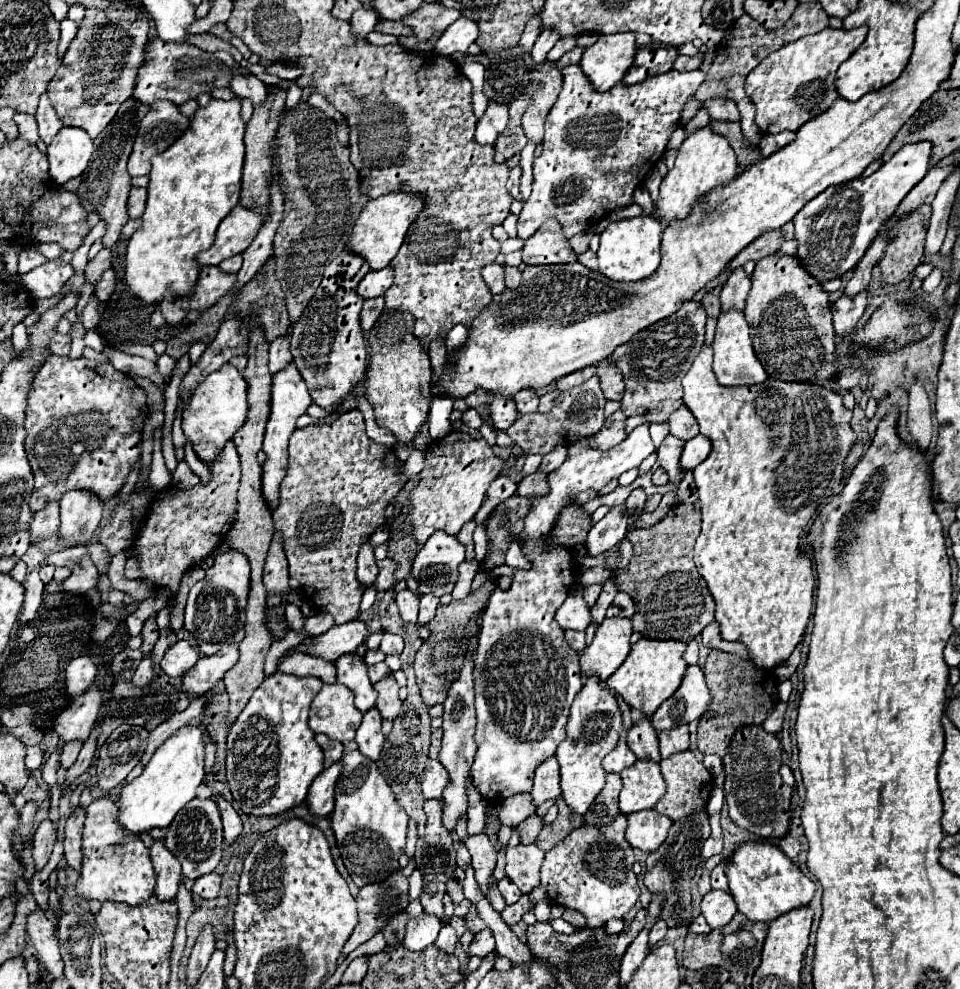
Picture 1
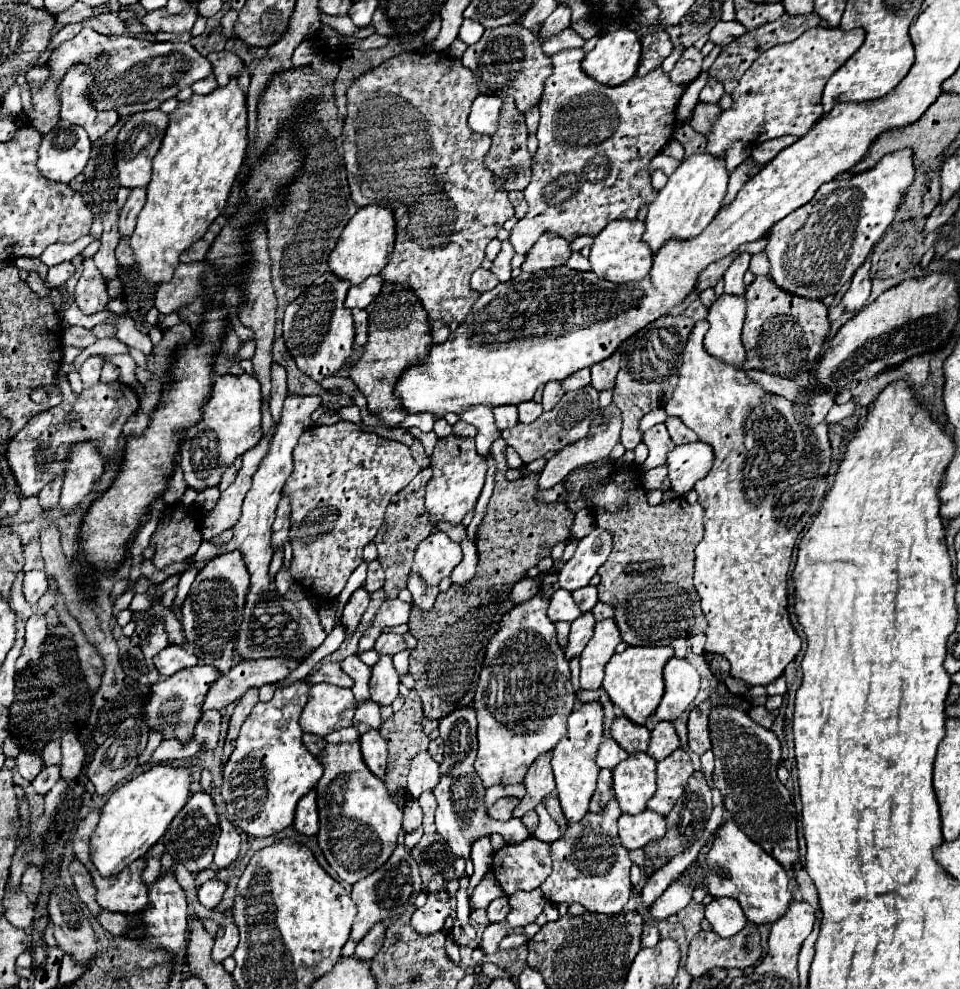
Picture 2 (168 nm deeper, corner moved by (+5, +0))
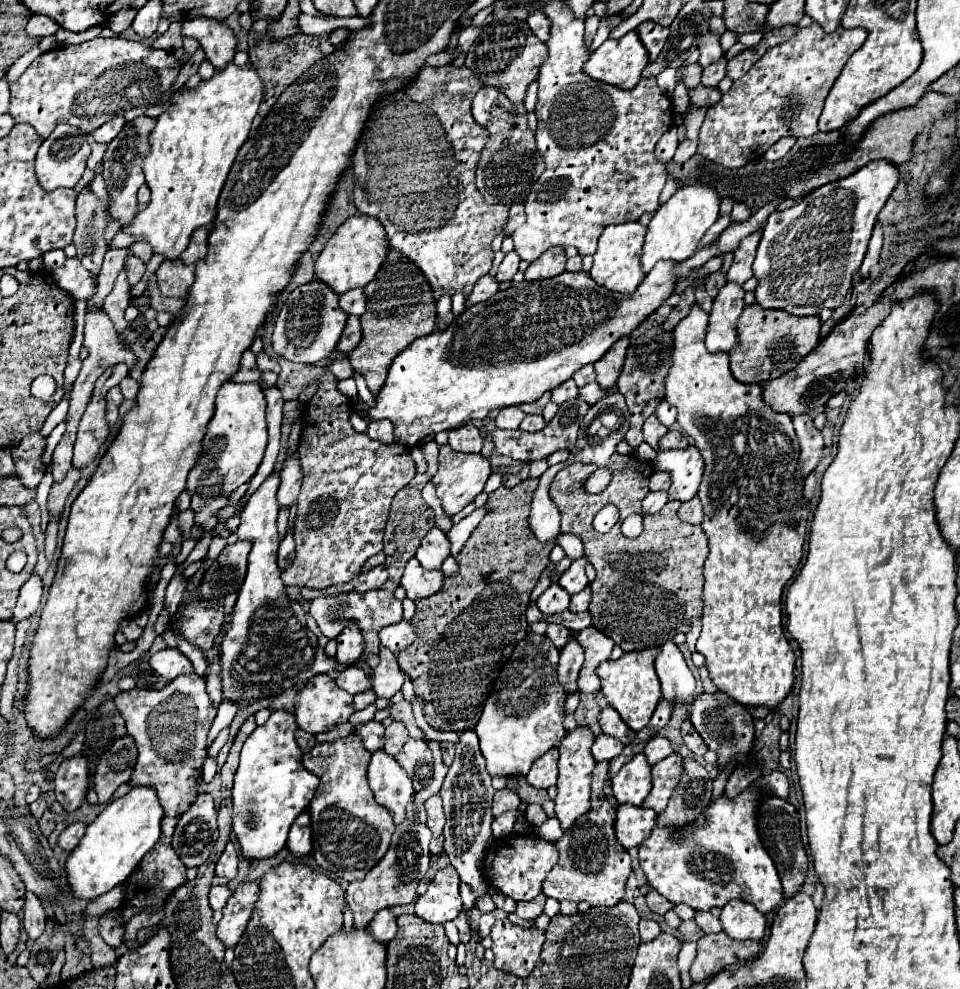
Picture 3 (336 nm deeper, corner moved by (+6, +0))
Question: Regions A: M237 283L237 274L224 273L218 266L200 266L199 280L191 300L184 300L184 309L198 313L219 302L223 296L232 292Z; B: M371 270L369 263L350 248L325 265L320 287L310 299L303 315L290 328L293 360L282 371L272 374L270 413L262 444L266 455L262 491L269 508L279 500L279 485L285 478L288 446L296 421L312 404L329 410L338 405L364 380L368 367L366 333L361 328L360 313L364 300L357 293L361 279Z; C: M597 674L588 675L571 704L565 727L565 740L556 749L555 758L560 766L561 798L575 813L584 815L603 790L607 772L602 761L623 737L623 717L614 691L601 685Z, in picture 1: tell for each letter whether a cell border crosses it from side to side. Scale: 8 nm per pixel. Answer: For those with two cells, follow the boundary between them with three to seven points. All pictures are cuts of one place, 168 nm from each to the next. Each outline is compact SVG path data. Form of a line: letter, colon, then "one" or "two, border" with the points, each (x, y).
A: one
B: two, border (292, 360), (292, 363), (304, 380), (312, 403)
C: one

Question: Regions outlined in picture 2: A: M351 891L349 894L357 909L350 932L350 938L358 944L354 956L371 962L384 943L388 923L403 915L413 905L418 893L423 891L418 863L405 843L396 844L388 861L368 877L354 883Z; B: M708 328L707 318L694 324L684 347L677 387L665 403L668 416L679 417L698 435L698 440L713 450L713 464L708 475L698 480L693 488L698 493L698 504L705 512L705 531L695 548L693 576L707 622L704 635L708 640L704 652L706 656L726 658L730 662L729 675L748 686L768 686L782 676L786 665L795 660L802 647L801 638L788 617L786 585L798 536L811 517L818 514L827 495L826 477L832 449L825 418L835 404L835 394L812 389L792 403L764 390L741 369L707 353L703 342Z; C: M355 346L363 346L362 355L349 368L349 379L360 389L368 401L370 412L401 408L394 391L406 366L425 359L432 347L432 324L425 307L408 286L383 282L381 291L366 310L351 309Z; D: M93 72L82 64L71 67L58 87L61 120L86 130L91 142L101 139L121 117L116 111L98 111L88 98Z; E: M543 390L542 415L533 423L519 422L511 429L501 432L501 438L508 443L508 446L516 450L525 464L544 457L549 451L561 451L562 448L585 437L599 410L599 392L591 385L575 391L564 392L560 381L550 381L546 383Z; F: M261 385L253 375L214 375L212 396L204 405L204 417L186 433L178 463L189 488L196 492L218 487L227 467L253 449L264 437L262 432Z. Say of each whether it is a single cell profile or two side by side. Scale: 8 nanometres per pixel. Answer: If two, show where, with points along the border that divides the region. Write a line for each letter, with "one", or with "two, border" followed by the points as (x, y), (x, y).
A: two, border (387, 923), (384, 921), (376, 922), (358, 942)
B: one
C: two, border (366, 310), (367, 339), (362, 345)
D: one
E: two, border (565, 392), (551, 409), (543, 412)
F: one

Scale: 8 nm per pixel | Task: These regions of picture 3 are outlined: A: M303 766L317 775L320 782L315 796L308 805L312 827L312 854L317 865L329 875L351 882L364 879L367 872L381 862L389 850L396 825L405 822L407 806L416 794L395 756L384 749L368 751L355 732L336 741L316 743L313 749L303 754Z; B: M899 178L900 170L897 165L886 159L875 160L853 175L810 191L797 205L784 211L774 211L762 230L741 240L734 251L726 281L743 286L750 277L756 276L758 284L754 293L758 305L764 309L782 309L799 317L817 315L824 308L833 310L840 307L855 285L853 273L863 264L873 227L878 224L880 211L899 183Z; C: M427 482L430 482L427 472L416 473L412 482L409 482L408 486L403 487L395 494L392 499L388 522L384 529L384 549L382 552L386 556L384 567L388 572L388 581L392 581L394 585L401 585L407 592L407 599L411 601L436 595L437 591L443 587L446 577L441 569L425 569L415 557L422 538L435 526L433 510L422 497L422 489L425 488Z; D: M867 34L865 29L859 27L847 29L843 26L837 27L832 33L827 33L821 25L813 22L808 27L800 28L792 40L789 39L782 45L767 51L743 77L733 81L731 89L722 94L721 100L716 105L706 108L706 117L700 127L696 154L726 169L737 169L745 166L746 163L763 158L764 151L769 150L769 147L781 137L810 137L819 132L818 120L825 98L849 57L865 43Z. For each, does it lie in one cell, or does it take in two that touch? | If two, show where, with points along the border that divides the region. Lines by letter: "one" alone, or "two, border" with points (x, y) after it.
A: two, border (371, 752), (366, 768), (367, 781), (374, 798), (389, 812), (395, 826)
B: two, border (762, 230), (751, 265), (754, 275)
C: two, border (414, 557), (404, 566), (400, 584)
D: one

